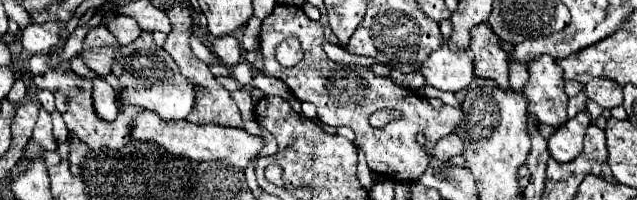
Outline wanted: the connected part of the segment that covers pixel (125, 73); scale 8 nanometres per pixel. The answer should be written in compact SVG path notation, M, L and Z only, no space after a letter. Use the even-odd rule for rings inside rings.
M94 27L94 29L88 31L84 43L116 49L116 57L114 57L114 63L112 63L112 73L120 81L120 91L116 93L120 107L122 105L136 105L144 111L156 113L164 121L186 119L186 115L192 111L192 103L194 103L194 95L196 95L194 87L188 83L188 79L184 79L180 75L174 59L160 45L154 43L152 33L142 31L142 35L134 43L120 45L116 41L116 37L106 27Z

